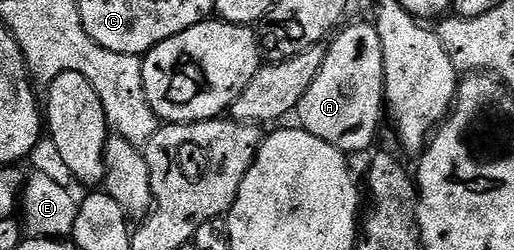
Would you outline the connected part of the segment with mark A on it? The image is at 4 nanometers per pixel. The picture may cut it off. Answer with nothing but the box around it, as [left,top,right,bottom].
[297,21,385,156]

